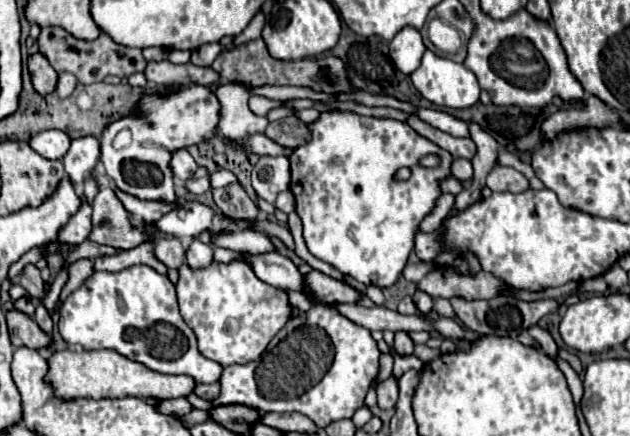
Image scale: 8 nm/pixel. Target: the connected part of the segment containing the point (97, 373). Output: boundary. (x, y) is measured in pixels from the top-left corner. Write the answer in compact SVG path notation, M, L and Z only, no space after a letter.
M61 350L49 356L49 372L47 382L51 382L55 394L63 400L71 398L187 398L195 390L195 382L185 374L155 374L155 370L147 370L141 362L123 358L123 354L115 354L115 350Z

